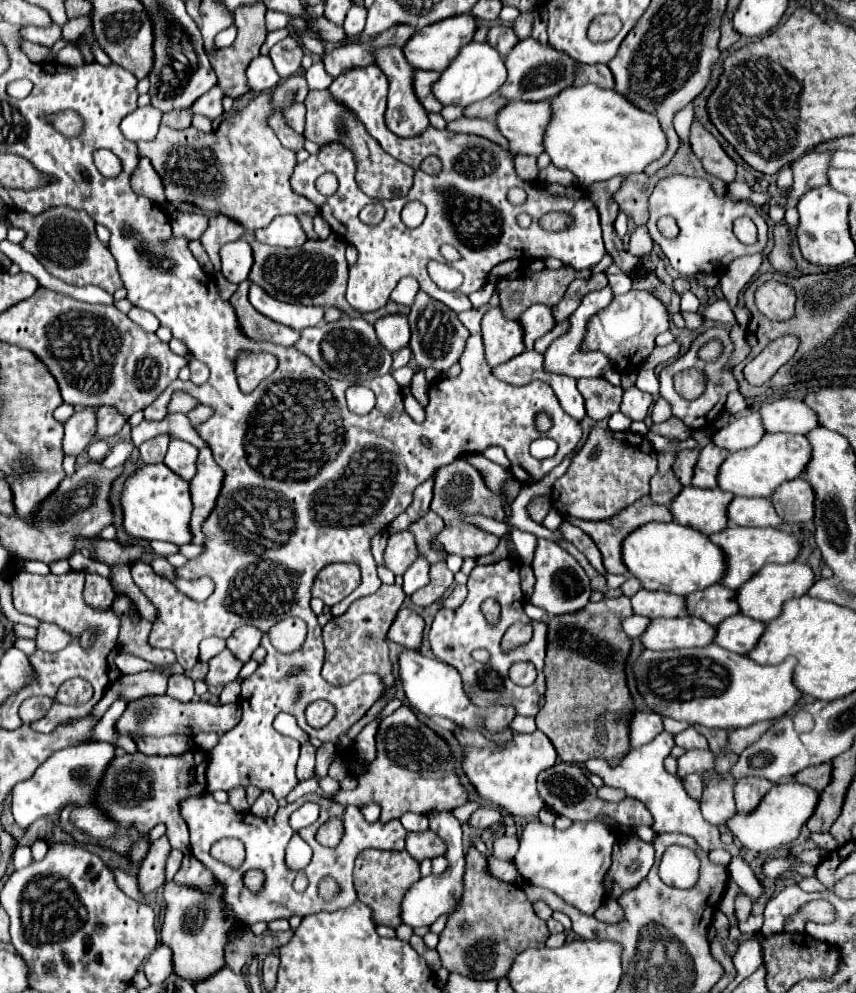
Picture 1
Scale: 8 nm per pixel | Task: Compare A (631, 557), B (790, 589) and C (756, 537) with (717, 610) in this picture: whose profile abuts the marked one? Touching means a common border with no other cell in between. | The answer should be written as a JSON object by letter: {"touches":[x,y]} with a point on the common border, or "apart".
{"A":{"touches":[701,589]},"B":{"touches":[737,602]},"C":{"touches":[727,587]}}

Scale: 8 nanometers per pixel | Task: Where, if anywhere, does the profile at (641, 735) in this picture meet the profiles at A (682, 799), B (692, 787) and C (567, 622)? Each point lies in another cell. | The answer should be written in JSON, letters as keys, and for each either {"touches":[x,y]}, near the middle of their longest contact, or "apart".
{"A":{"touches":[647,743]},"B":"apart","C":{"touches":[628,730]}}

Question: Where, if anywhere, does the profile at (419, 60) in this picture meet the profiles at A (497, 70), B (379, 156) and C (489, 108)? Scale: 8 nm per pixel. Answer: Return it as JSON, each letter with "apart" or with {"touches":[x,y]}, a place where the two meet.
{"A":{"touches":[455,56]},"B":"apart","C":"apart"}

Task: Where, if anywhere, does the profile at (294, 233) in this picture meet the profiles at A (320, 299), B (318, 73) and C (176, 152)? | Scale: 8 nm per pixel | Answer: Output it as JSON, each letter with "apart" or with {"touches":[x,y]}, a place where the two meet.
{"A":{"touches":[280,245]},"B":"apart","C":{"touches":[273,218]}}

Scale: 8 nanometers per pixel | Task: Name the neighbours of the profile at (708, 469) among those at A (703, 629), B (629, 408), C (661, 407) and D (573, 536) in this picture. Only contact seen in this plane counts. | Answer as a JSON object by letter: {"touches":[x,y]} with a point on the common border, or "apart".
{"A":"apart","B":"apart","C":"apart","D":"apart"}

